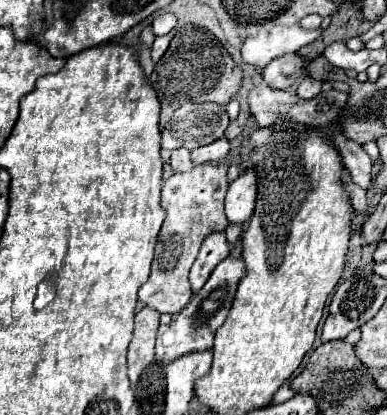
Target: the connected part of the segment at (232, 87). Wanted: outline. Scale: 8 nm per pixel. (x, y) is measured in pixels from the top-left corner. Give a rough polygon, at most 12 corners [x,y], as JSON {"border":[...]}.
{"border":[[183,25],[151,75],[161,129],[183,103],[227,105],[243,71]]}

